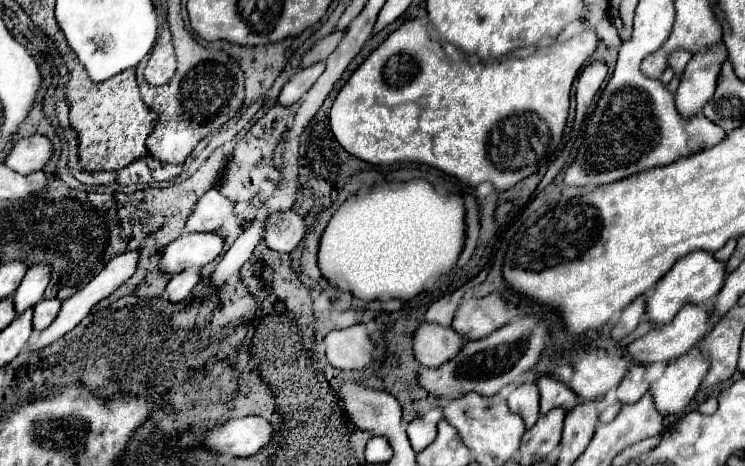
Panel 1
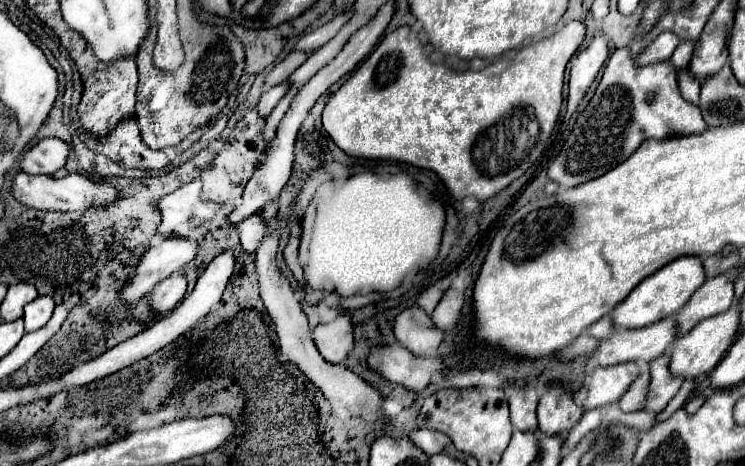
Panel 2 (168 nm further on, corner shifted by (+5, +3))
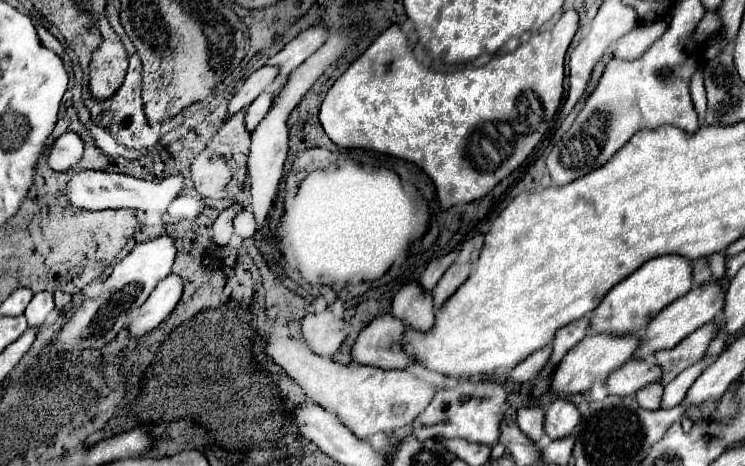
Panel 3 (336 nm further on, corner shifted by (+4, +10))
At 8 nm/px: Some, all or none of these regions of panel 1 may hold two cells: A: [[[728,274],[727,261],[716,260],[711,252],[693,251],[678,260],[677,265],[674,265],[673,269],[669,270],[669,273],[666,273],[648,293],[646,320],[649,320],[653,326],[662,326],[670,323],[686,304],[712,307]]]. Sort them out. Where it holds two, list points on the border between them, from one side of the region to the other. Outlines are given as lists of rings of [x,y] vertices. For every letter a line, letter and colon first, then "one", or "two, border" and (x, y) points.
A: one

